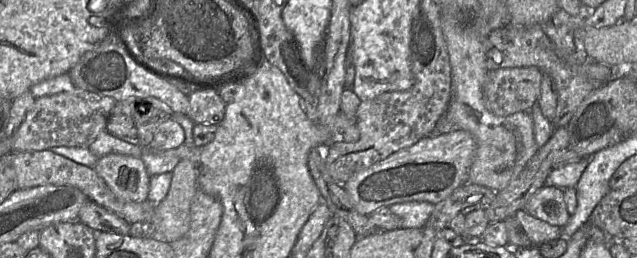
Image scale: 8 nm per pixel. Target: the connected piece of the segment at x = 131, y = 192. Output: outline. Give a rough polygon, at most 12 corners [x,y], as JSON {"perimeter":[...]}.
{"perimeter":[[106,154],[94,170],[119,198],[147,200],[141,157]]}

